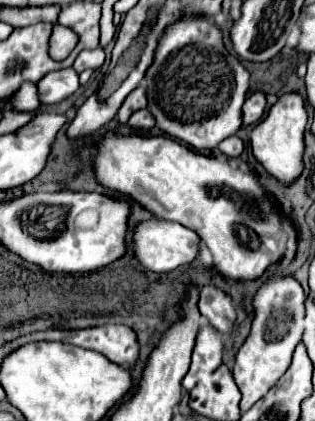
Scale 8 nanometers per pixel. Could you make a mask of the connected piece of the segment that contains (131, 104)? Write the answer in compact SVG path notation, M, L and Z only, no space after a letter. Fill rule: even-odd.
M137 87L133 93L129 93L129 97L125 99L125 103L121 105L121 109L119 109L119 113L117 113L117 121L119 121L119 125L127 123L127 119L131 117L131 113L135 113L137 109L143 109L143 107L147 107L145 89Z

